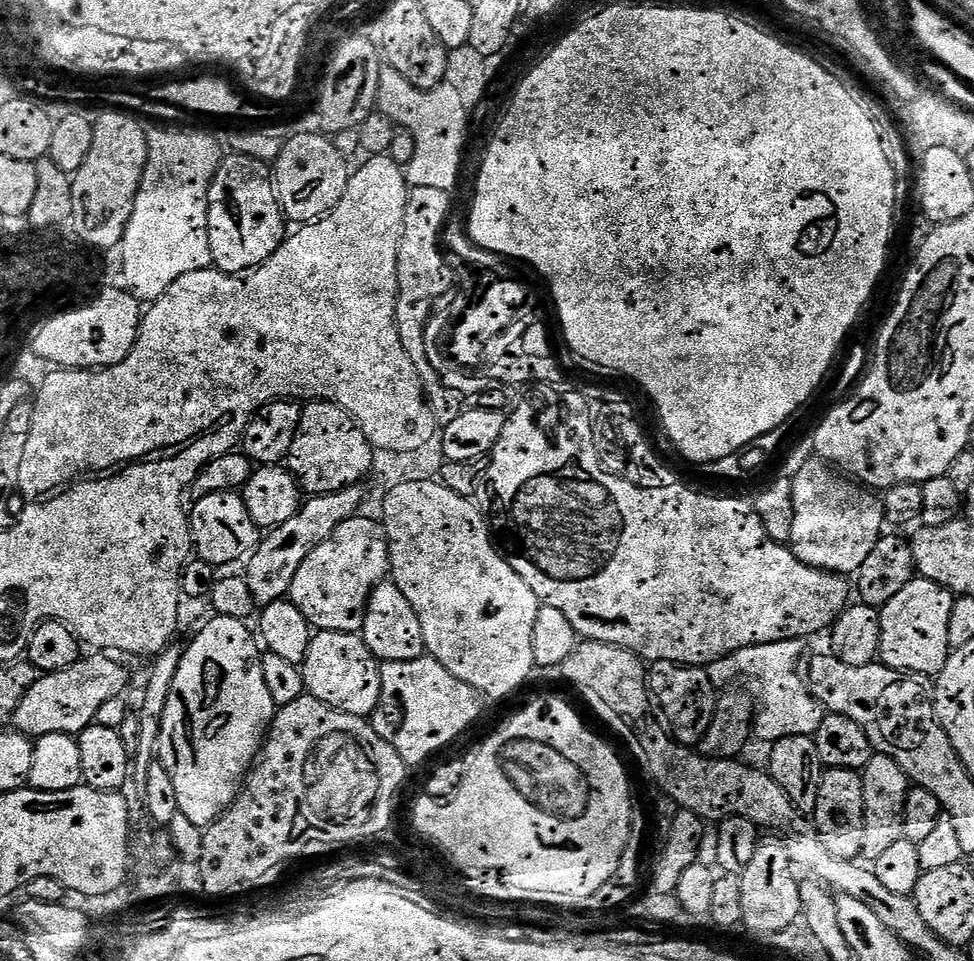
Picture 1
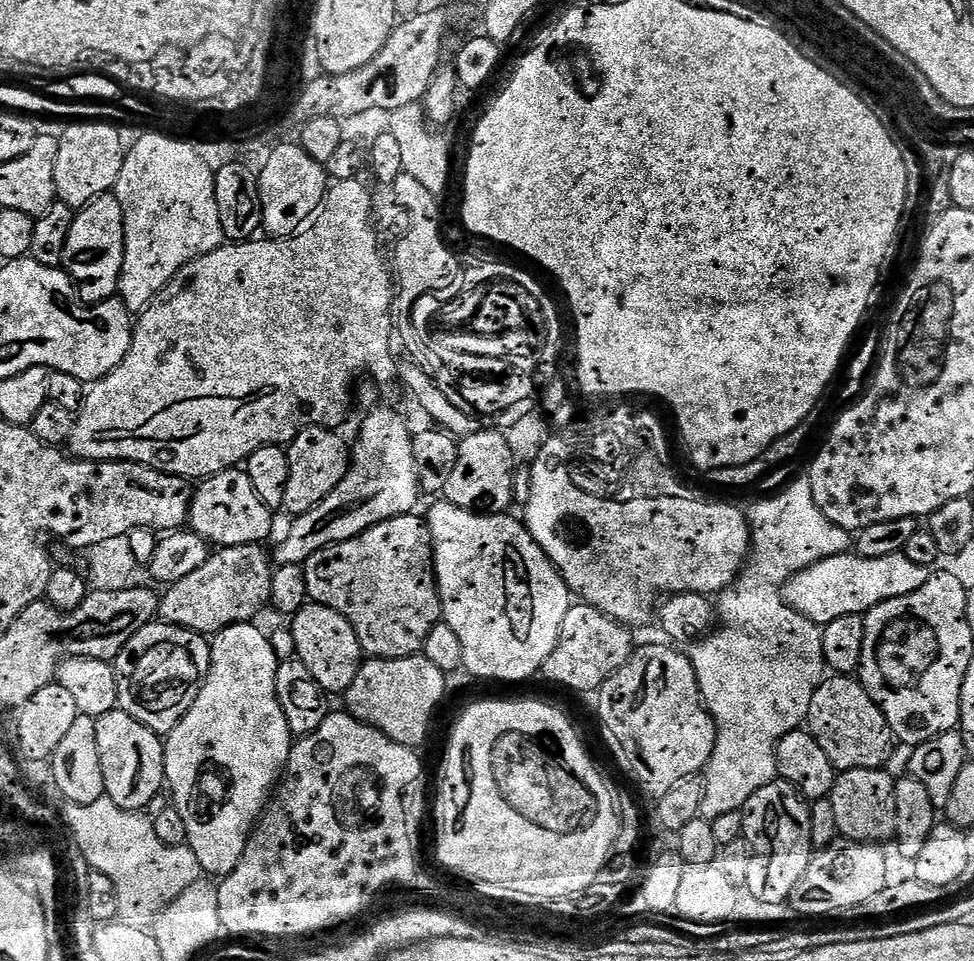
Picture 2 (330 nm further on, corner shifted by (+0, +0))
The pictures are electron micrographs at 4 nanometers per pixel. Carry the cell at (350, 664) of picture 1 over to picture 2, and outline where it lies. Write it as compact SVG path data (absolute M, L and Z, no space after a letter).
M309 602L301 612L291 617L290 627L294 634L295 659L302 661L306 670L314 674L314 682L318 682L326 694L347 693L354 678L358 678L358 670L365 659L358 634L354 634L354 626L350 626L350 622L346 622L338 610Z

